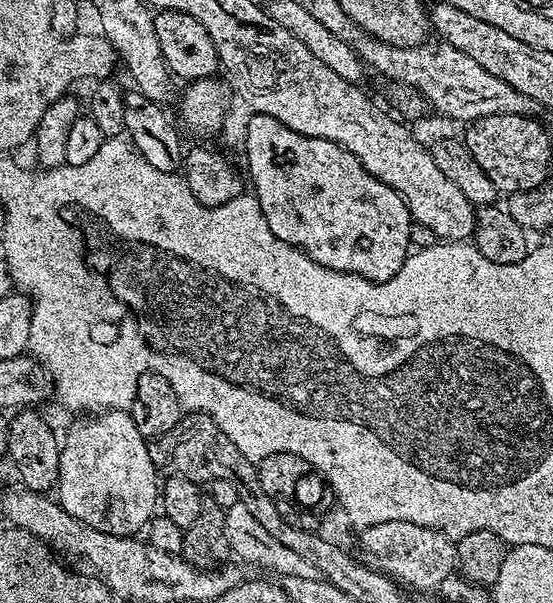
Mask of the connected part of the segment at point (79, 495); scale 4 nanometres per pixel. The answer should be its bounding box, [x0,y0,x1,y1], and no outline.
[55,409,159,537]

